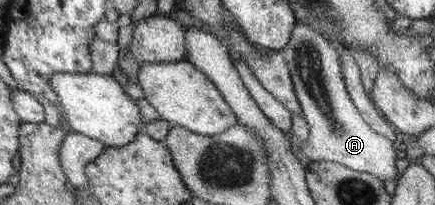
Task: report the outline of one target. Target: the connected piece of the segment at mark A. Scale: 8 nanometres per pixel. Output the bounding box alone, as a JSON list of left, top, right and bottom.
[281,21,399,182]

